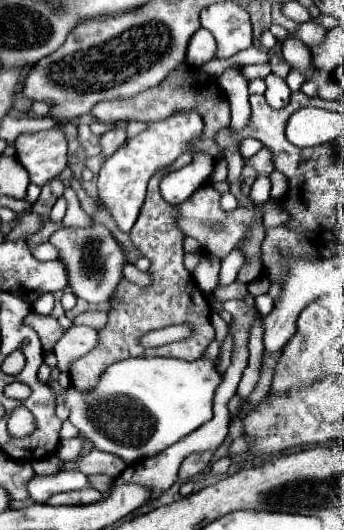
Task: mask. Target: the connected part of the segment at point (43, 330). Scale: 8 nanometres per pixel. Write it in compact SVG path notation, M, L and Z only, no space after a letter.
M28 314L26 322L36 330L36 334L40 336L42 348L45 352L53 351L54 344L60 340L60 336L64 334L62 326L58 324L53 316L40 316L40 314Z

